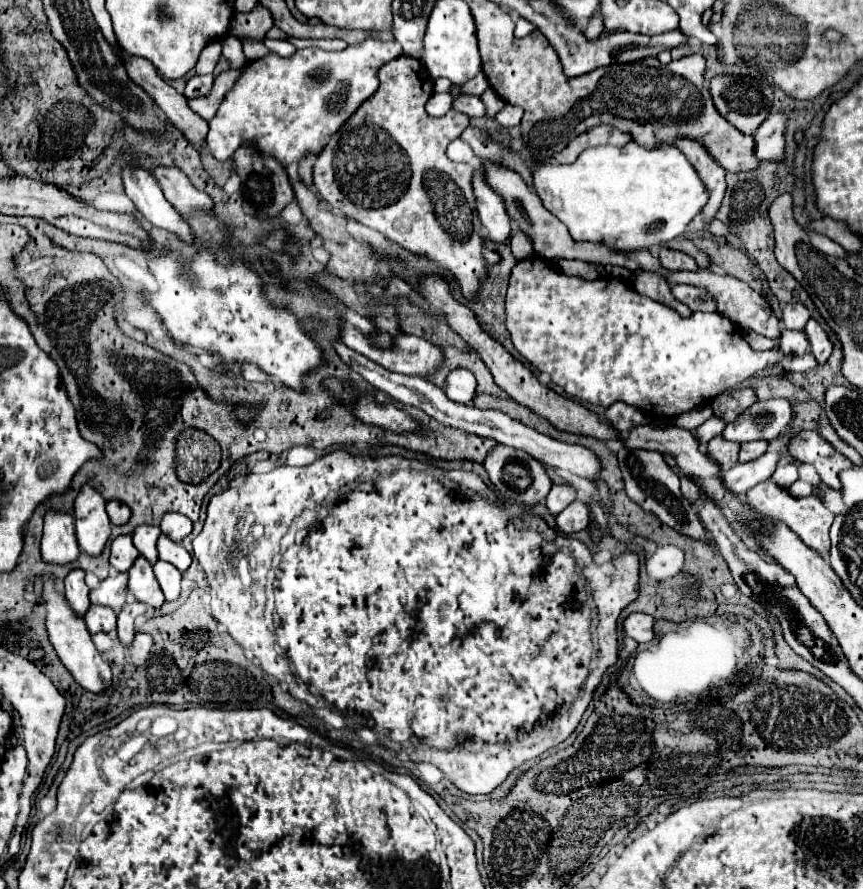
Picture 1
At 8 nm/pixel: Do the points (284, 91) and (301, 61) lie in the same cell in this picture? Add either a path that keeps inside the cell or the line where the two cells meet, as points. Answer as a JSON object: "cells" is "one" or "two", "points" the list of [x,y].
{"cells":"one","points":[[291,77]]}

